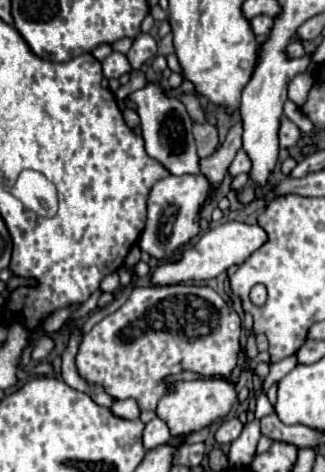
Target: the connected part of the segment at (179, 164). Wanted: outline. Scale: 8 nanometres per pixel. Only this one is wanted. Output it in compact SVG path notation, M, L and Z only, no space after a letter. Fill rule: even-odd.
M148 83L144 89L138 89L130 95L130 101L138 105L138 115L142 121L142 137L146 141L146 153L160 161L174 175L196 175L200 173L196 143L192 139L192 119L184 103L176 97L166 97L158 85Z

